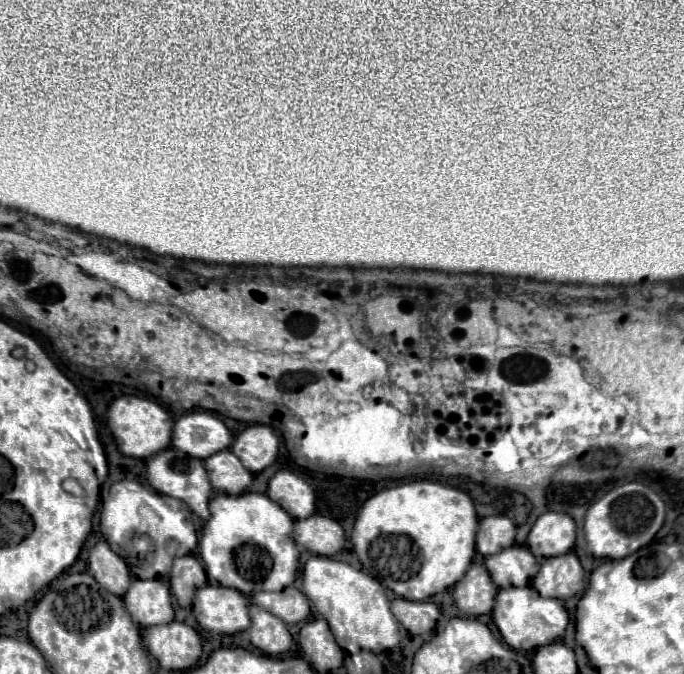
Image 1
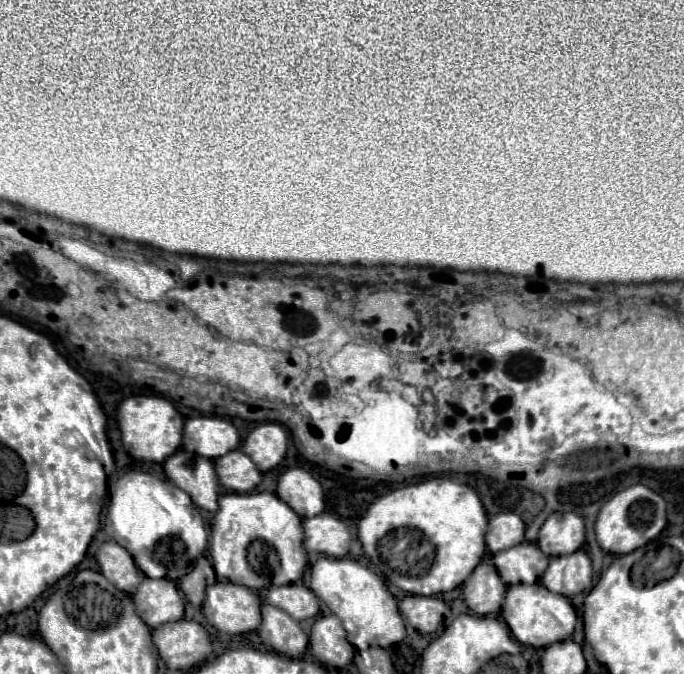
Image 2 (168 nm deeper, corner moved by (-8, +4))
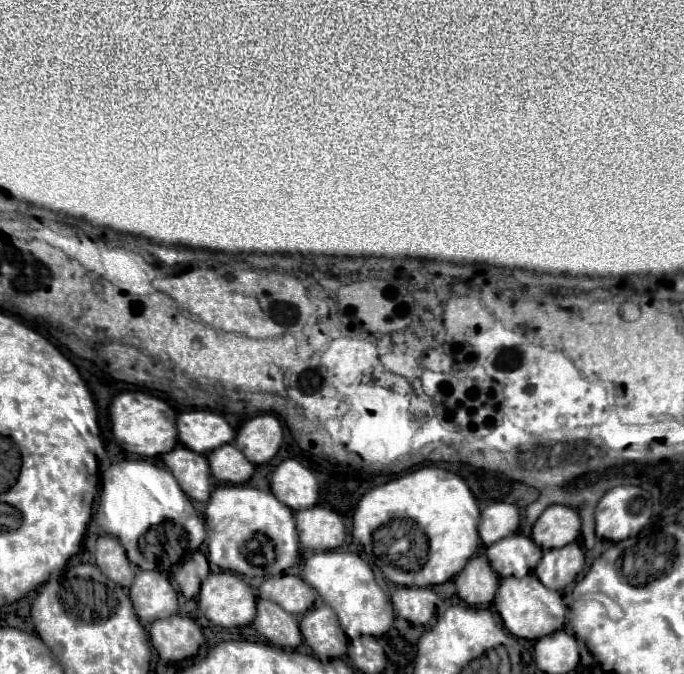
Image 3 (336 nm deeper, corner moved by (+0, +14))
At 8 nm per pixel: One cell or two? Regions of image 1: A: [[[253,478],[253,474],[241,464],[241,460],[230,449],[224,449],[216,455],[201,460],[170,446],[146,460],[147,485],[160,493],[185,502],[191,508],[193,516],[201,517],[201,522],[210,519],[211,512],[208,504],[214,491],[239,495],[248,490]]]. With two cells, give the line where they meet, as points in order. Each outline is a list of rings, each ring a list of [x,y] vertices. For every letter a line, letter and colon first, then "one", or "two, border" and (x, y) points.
A: two, border (204, 460), (203, 466), (213, 491)

